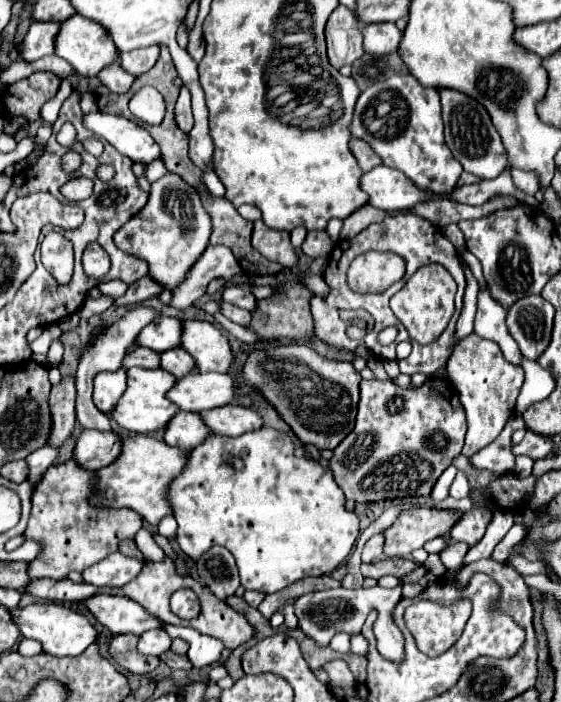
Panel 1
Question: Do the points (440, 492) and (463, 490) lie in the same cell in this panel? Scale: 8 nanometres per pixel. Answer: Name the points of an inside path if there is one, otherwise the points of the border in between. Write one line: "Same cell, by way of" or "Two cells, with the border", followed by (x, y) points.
Two cells, with the border (449, 497), (449, 490), (451, 484), (454, 482), (454, 479), (456, 478), (458, 472)

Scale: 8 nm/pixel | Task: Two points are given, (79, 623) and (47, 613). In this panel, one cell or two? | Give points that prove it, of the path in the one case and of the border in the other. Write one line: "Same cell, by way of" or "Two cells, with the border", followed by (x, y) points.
Same cell, by way of (62, 625)

